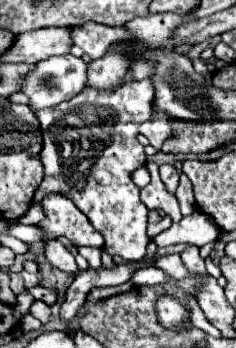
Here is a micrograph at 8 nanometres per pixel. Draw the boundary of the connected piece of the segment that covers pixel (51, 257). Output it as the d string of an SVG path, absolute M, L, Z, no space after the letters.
M48 241L46 243L46 261L52 267L58 267L66 273L78 273L80 271L74 257L72 257L72 253L60 241Z

